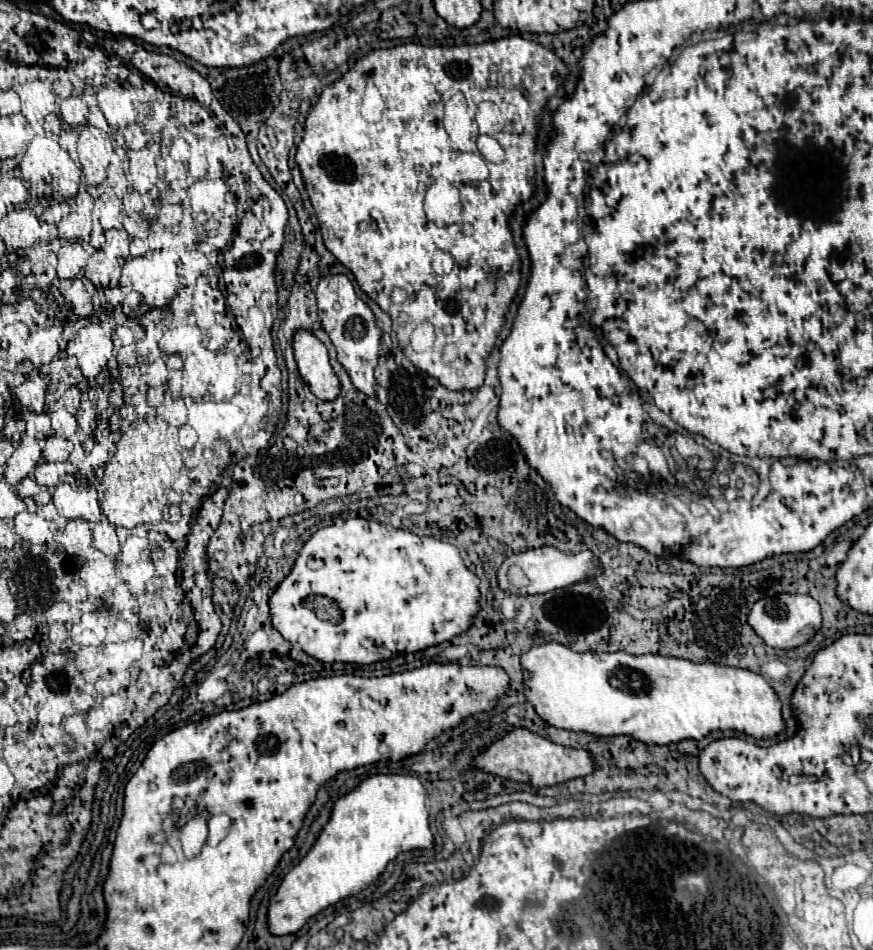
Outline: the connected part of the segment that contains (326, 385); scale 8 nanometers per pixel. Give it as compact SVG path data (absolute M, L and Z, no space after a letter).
M298 331L294 335L294 355L298 371L312 389L312 393L318 399L334 401L340 393L340 381L330 365L324 343L308 331Z

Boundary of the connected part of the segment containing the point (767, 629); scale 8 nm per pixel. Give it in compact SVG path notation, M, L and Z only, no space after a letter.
M776 595L760 599L752 607L748 623L764 639L766 645L778 649L794 649L808 643L818 633L818 629L822 627L822 615L818 601L810 595Z

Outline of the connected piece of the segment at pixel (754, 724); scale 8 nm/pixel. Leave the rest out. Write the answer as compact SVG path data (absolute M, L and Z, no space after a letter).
M546 643L540 647L532 647L530 651L526 651L522 655L522 669L526 675L526 699L528 703L534 705L536 713L550 723L552 727L558 729L568 729L568 731L584 731L584 733L592 733L592 735L602 735L602 737L614 737L614 735L628 735L636 741L642 741L646 745L670 745L682 739L704 739L708 733L712 731L726 731L726 729L734 729L746 735L752 735L756 739L766 739L766 737L774 737L778 733L782 733L786 729L784 717L782 717L782 703L776 695L776 691L770 687L770 683L760 675L754 673L750 669L740 669L740 667L722 667L716 663L692 663L688 659L678 659L678 657L662 657L662 655L628 655L624 651L616 651L616 653L594 653L594 651L586 651L586 653L576 653L570 647L564 647L560 643Z

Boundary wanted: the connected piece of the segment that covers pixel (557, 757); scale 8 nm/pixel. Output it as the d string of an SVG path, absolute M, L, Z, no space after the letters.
M514 729L508 735L504 735L500 741L492 743L486 751L482 751L474 759L474 767L510 779L518 783L528 783L532 787L546 787L546 785L558 785L568 779L586 777L594 771L594 757L590 751L584 749L572 749L558 745L546 737L540 737L528 729Z

